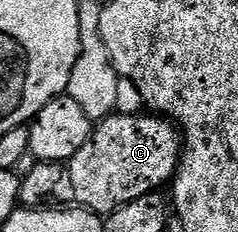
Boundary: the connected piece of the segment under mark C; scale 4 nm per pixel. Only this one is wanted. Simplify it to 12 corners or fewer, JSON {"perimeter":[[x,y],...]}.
{"perimeter":[[112,113],[65,162],[38,162],[21,206],[108,216],[172,183],[183,135]]}

